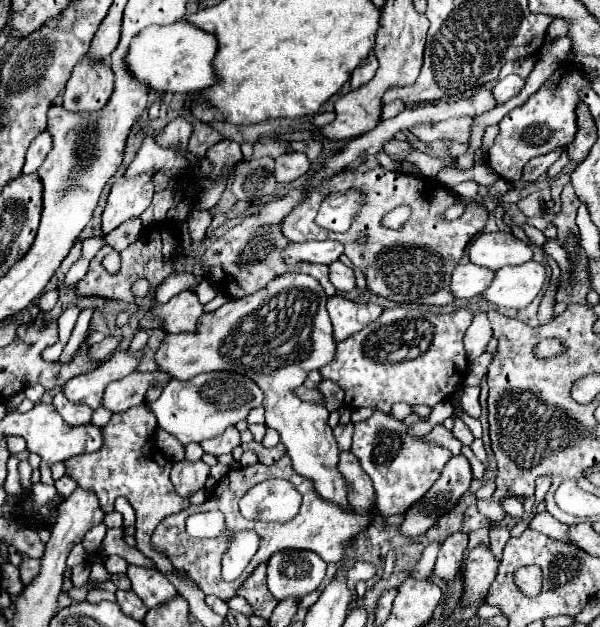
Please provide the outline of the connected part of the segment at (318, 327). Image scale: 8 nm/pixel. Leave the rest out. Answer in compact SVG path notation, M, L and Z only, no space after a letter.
M288 272L276 276L266 288L240 300L228 300L218 310L202 314L194 334L166 334L156 352L156 362L160 370L178 380L190 380L200 372L214 370L242 372L252 378L266 396L262 402L266 426L280 434L280 442L286 446L294 470L310 478L324 500L350 506L346 500L346 480L336 468L340 450L332 436L332 428L326 424L330 412L294 394L312 370L320 370L336 354L326 298L324 288L308 274Z

